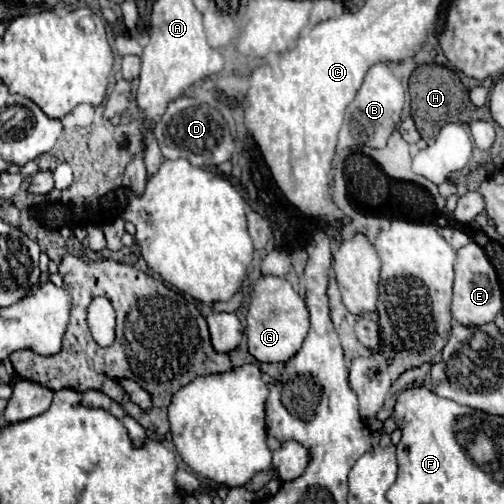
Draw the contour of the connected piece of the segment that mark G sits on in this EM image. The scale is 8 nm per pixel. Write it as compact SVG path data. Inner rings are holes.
M262 275L252 287L250 309L246 315L246 337L250 355L258 361L284 363L298 353L308 329L310 321L304 299L292 289L292 285L284 277Z

